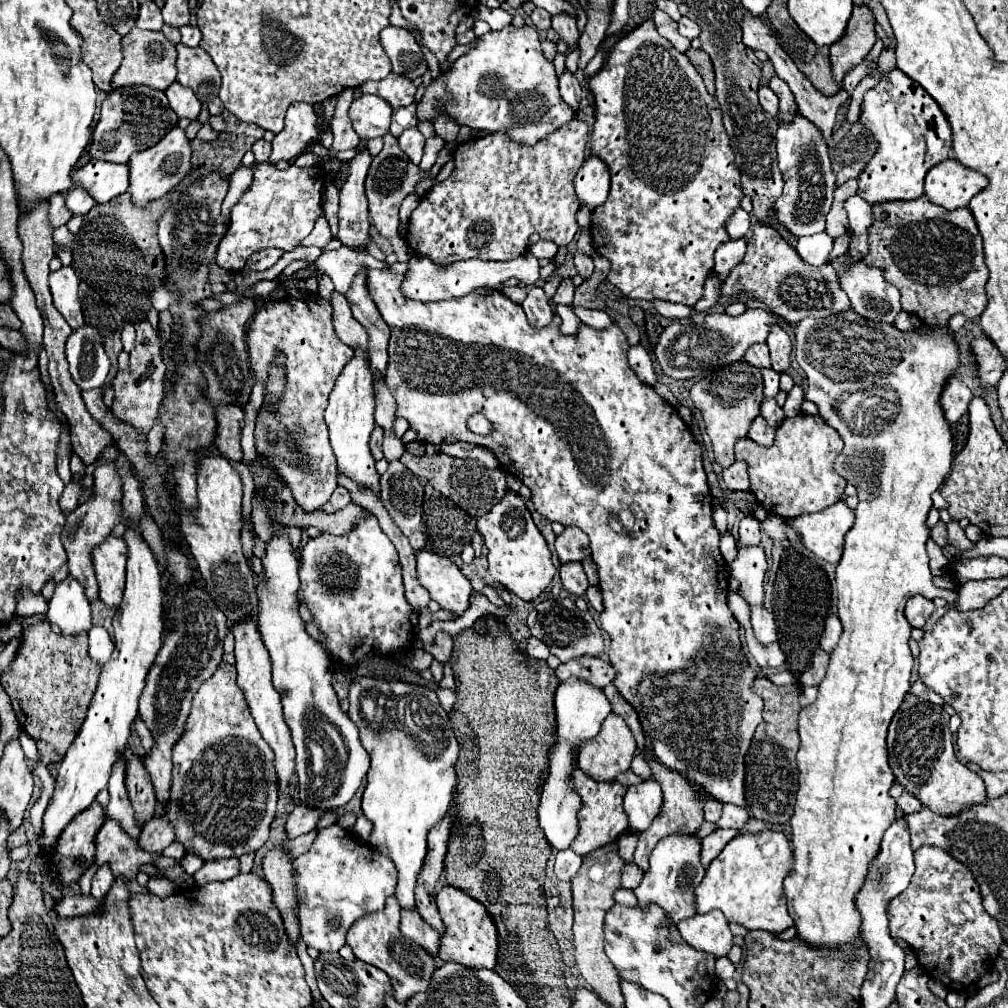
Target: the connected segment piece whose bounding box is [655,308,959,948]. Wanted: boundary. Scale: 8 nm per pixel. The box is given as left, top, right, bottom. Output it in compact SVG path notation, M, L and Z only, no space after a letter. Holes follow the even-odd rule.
M747 308L741 316L709 312L703 326L681 324L679 320L671 322L659 336L655 356L669 378L693 378L707 372L709 366L717 368L741 360L755 340L765 342L765 332L781 322L789 324L795 334L795 360L807 376L805 398L817 404L819 416L833 426L845 442L833 468L857 488L859 498L859 504L853 510L855 524L845 536L843 558L837 566L837 612L843 624L843 634L831 652L831 662L823 682L819 684L817 700L799 714L799 790L795 814L791 818L795 870L785 878L787 908L795 920L797 936L813 946L839 948L861 938L861 916L853 906L853 894L861 888L869 858L877 854L885 830L895 820L895 802L889 796L895 778L887 764L885 738L887 726L911 686L911 626L903 614L905 602L913 594L923 594L925 598L945 598L947 607L951 609L958 598L956 590L944 591L933 586L929 556L925 550L925 542L929 540L929 526L925 520L931 510L931 494L949 476L953 462L953 436L939 398L947 378L951 378L959 368L959 348L947 326L931 326L923 334L919 330L903 332L891 324L867 320L853 310L843 310L827 318L803 318L801 322L791 324L765 308ZM845 392L859 394L859 402L837 402Z

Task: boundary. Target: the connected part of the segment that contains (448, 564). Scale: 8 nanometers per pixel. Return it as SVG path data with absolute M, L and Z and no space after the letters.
M419 550L415 558L419 584L429 592L431 600L439 602L439 606L449 610L455 618L463 616L469 608L473 588L461 570L447 556L439 556L429 550Z

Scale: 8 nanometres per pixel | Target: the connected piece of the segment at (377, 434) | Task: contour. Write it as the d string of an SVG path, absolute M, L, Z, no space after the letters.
M375 426L373 434L371 434L371 440L369 440L369 448L371 448L371 454L375 460L381 460L383 458L383 452L381 452L381 442L383 442L383 434L381 434L381 428Z

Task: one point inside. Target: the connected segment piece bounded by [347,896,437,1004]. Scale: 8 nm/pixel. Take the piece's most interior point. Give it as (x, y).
(375, 938)

